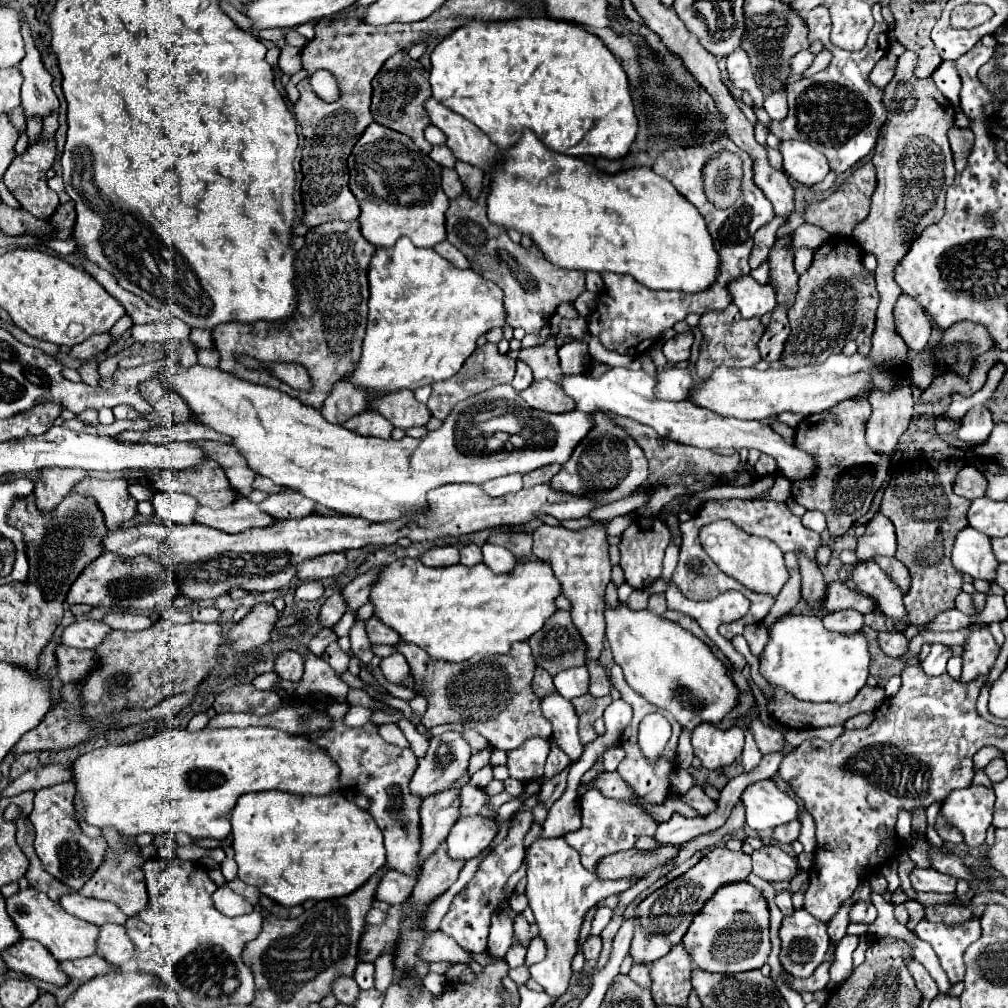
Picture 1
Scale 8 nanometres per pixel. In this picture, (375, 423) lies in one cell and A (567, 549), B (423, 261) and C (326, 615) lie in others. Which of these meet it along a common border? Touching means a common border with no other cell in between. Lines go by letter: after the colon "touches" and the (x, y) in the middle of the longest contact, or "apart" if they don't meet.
A: apart
B: touches (355, 415)
C: apart

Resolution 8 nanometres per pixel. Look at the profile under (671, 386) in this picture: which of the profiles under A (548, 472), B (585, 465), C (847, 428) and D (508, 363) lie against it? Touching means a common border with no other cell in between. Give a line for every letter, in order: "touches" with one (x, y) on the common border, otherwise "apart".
A: apart
B: apart
C: apart
D: apart

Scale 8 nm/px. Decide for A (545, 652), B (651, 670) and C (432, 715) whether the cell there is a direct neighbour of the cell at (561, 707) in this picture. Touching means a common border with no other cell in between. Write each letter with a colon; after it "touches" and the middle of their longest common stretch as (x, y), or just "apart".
A: apart
B: apart
C: touches (546, 718)

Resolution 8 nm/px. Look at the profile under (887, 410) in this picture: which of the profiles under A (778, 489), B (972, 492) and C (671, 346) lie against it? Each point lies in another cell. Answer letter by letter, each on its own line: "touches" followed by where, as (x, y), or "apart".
A: apart
B: apart
C: apart

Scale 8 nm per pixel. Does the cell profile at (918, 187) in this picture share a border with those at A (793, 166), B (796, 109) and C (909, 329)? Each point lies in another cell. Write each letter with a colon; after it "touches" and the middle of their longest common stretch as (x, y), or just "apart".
A: apart
B: touches (884, 122)
C: touches (894, 325)

